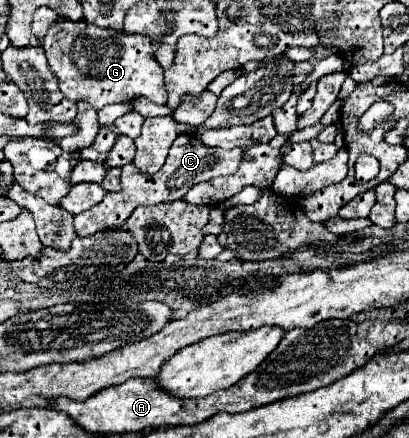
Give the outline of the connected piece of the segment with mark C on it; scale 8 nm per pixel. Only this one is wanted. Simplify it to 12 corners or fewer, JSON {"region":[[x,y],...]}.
{"region":[[179,134],[155,174],[121,168],[121,190],[75,216],[79,236],[121,226],[137,206],[181,200],[233,174],[243,148]]}

